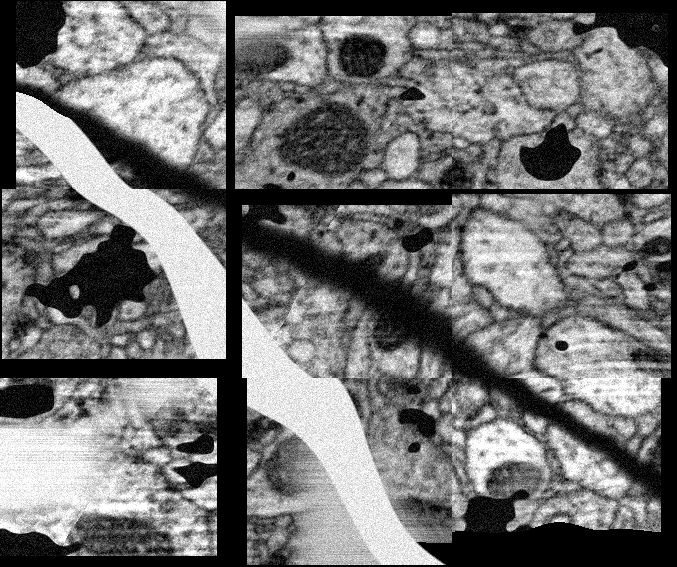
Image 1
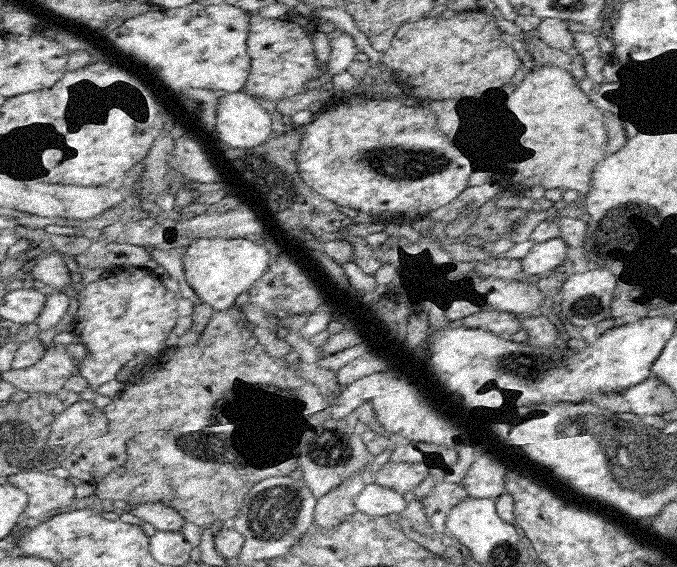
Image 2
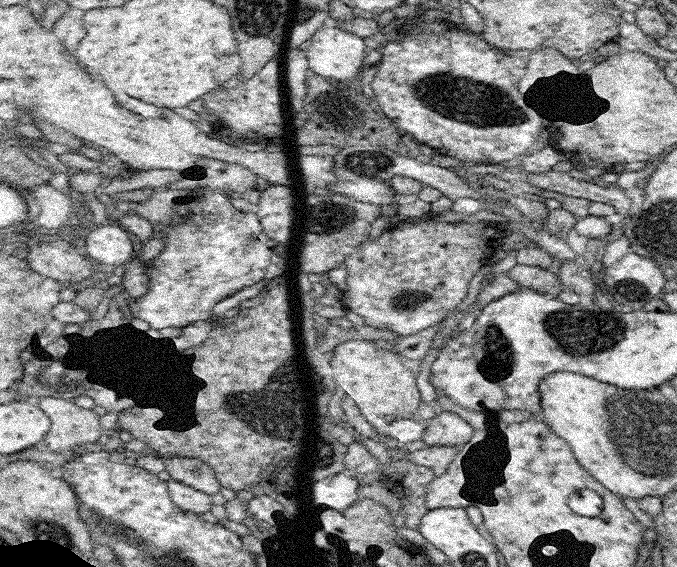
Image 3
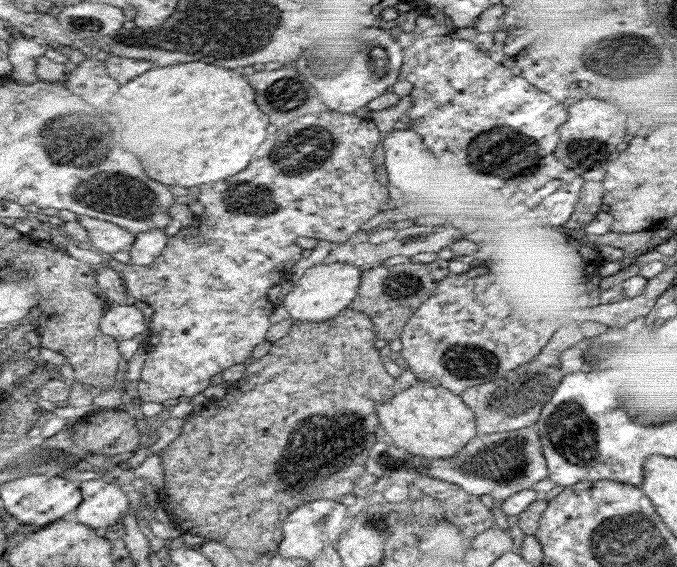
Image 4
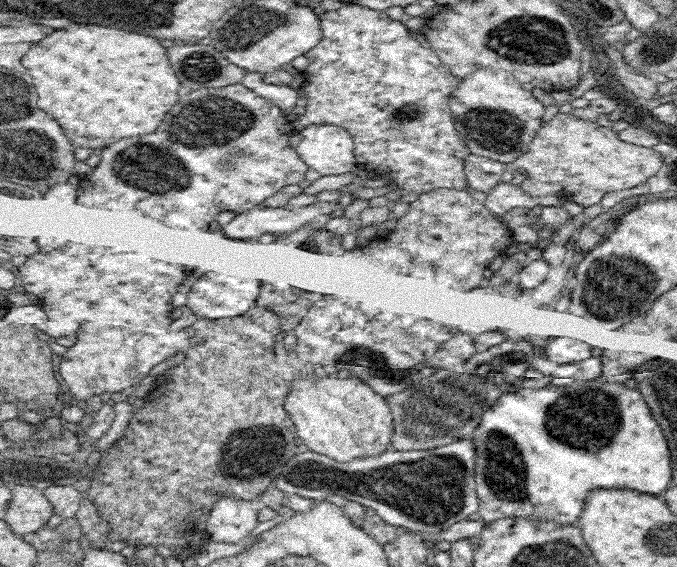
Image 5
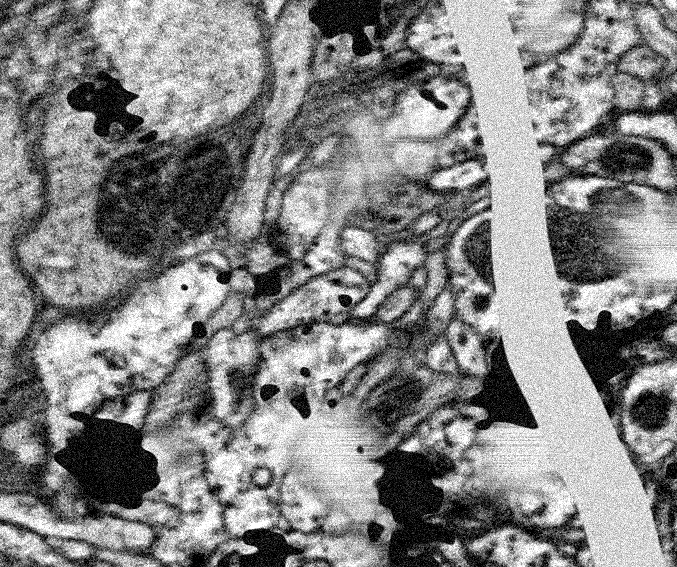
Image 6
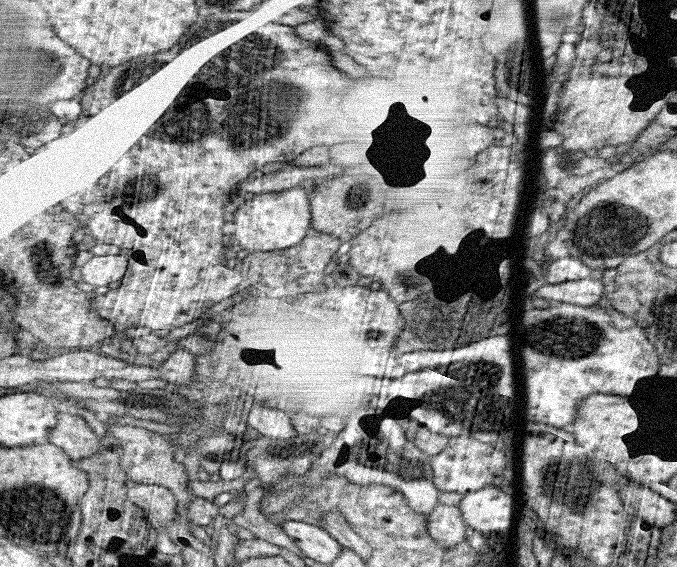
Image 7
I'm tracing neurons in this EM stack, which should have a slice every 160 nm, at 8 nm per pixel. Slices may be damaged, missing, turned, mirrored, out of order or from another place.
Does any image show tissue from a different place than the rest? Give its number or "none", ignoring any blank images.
6

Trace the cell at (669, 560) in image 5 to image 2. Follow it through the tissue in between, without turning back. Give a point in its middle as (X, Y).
(626, 466)

